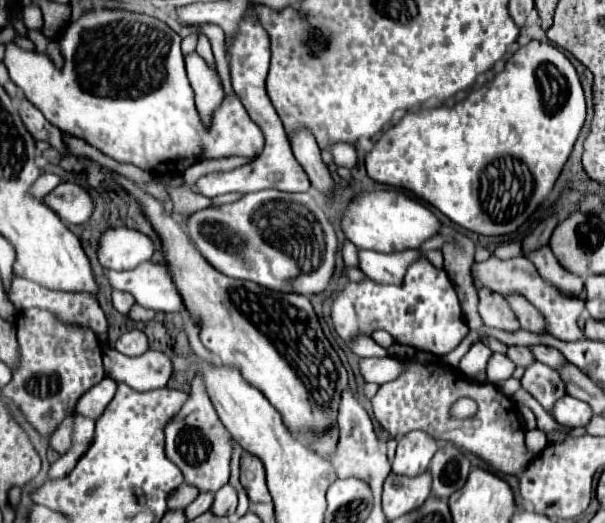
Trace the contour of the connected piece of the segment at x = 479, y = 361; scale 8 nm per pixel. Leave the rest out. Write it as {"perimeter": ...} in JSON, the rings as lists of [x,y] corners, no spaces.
{"perimeter":[[[474,342],[470,350],[464,354],[464,358],[460,360],[460,370],[468,376],[476,376],[480,370],[486,368],[486,362],[490,356],[492,356],[492,350],[488,346],[484,346],[482,342]]]}

